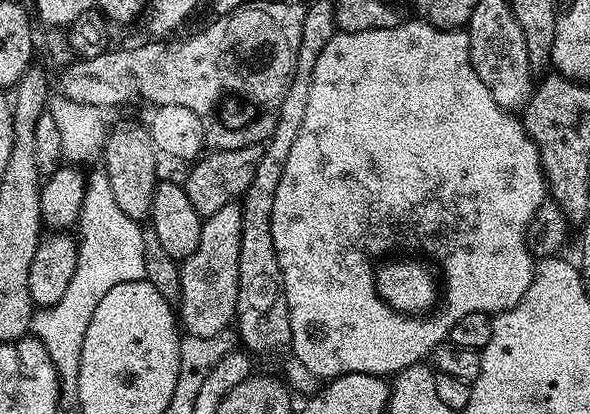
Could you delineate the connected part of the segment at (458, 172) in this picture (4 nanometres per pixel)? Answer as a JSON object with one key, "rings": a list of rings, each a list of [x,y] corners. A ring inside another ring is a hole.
{"rings":[[[404,21],[404,22],[402,22],[402,23],[401,23],[401,24],[400,24],[400,26],[398,26],[398,27],[393,27],[393,28],[392,28],[392,29],[368,29],[368,30],[367,30],[367,31],[365,31],[365,32],[364,32],[364,33],[348,33],[348,32],[347,32],[347,31],[338,31],[338,32],[337,32],[337,33],[335,33],[335,35],[334,35],[334,36],[333,36],[333,37],[332,37],[332,41],[328,41],[328,45],[324,45],[324,49],[323,49],[323,50],[322,50],[322,52],[321,52],[321,53],[320,53],[320,57],[316,57],[316,69],[312,69],[312,89],[311,89],[311,90],[309,90],[309,92],[308,92],[308,109],[307,109],[307,110],[305,110],[305,112],[304,112],[304,125],[300,125],[300,135],[299,135],[299,136],[298,136],[298,137],[296,137],[296,145],[292,145],[292,153],[288,153],[288,161],[287,161],[287,162],[286,162],[286,164],[285,164],[285,165],[284,165],[284,177],[280,177],[280,186],[278,186],[278,188],[277,188],[277,189],[276,189],[276,201],[272,201],[272,241],[273,241],[273,242],[274,242],[274,248],[275,248],[275,249],[276,249],[276,257],[277,257],[277,258],[278,258],[278,264],[279,264],[279,265],[280,265],[280,273],[281,273],[281,274],[282,274],[282,291],[283,291],[283,293],[285,293],[285,294],[286,294],[286,304],[287,304],[287,305],[288,305],[288,316],[289,316],[289,318],[290,318],[290,325],[291,325],[291,337],[290,337],[290,342],[289,342],[289,346],[290,346],[290,347],[291,347],[291,348],[293,348],[293,347],[294,347],[294,352],[292,352],[292,355],[293,355],[293,358],[295,358],[295,359],[299,359],[299,360],[300,360],[300,362],[302,362],[302,364],[303,364],[303,365],[304,365],[304,369],[308,369],[308,370],[309,370],[309,371],[310,371],[310,372],[312,372],[312,374],[314,374],[314,375],[315,375],[315,377],[317,377],[317,378],[318,378],[318,379],[319,379],[319,380],[322,380],[322,381],[329,381],[329,380],[332,380],[332,379],[334,379],[334,378],[335,378],[335,377],[337,377],[337,375],[347,375],[347,374],[348,374],[348,373],[364,373],[364,374],[365,374],[365,375],[381,375],[381,376],[383,376],[383,377],[393,377],[393,376],[395,376],[395,375],[397,375],[397,374],[398,374],[398,372],[400,372],[400,371],[403,371],[403,370],[404,370],[404,368],[405,368],[405,367],[410,367],[410,366],[412,366],[412,365],[413,365],[413,363],[421,363],[421,362],[423,362],[423,360],[425,360],[425,359],[426,359],[426,358],[427,358],[427,357],[429,357],[429,355],[430,355],[430,354],[432,354],[432,352],[433,352],[433,351],[434,351],[434,350],[435,350],[435,349],[436,349],[436,345],[440,345],[440,344],[441,344],[441,343],[445,343],[445,342],[447,342],[447,340],[449,340],[449,338],[450,338],[450,330],[451,330],[451,329],[452,329],[452,325],[456,325],[456,321],[460,321],[460,317],[464,317],[464,316],[466,316],[466,315],[467,315],[467,314],[468,314],[468,313],[484,313],[484,314],[485,314],[485,315],[489,315],[489,316],[491,316],[491,317],[493,317],[493,316],[495,316],[495,315],[497,315],[497,314],[498,314],[498,312],[499,312],[499,311],[507,311],[507,309],[508,309],[508,308],[510,308],[510,307],[514,307],[514,306],[516,306],[516,305],[517,305],[517,303],[518,303],[518,302],[520,302],[520,300],[521,300],[521,299],[522,299],[522,297],[523,297],[523,295],[524,295],[524,293],[525,293],[525,292],[526,292],[526,290],[527,290],[527,289],[529,289],[529,288],[530,288],[530,282],[531,282],[531,281],[532,281],[532,277],[533,277],[533,276],[534,276],[534,268],[535,268],[535,266],[536,266],[536,259],[535,259],[535,256],[533,256],[533,255],[531,255],[531,253],[530,253],[530,250],[529,250],[529,249],[528,249],[528,245],[527,245],[527,244],[526,244],[526,230],[527,230],[527,229],[528,229],[528,221],[532,221],[532,213],[536,213],[536,209],[540,209],[540,205],[541,205],[541,204],[542,204],[542,203],[544,203],[544,202],[547,202],[547,199],[548,199],[548,192],[547,192],[547,190],[546,190],[546,178],[545,178],[545,177],[544,177],[544,173],[543,173],[543,172],[542,172],[542,166],[541,166],[541,165],[540,165],[540,153],[539,153],[539,152],[538,152],[538,150],[537,150],[537,149],[536,149],[536,145],[535,145],[535,144],[534,144],[534,143],[533,143],[533,141],[532,141],[532,140],[530,140],[530,138],[529,138],[529,137],[528,137],[528,133],[527,133],[527,132],[526,132],[526,130],[525,130],[525,129],[523,129],[523,128],[522,128],[522,120],[521,120],[521,118],[519,118],[519,116],[518,116],[518,115],[517,115],[517,114],[515,114],[515,112],[513,112],[513,111],[505,111],[505,109],[504,109],[504,108],[502,108],[502,107],[501,107],[501,106],[500,106],[500,105],[496,105],[496,101],[492,101],[492,93],[488,93],[488,89],[484,89],[484,81],[480,81],[480,77],[476,77],[476,69],[472,69],[472,61],[471,61],[471,60],[470,60],[470,36],[469,36],[469,34],[467,34],[467,32],[466,32],[466,31],[465,31],[465,30],[462,30],[462,29],[451,29],[451,28],[448,28],[448,27],[433,27],[433,26],[432,26],[432,24],[431,24],[431,23],[429,23],[429,21],[417,21],[417,22],[418,22],[418,23],[410,23],[410,21]],[[410,251],[419,251],[419,253],[420,253],[420,254],[422,254],[422,255],[427,255],[427,257],[426,257],[426,256],[422,256],[422,257],[425,257],[425,258],[426,258],[426,259],[427,259],[427,260],[430,260],[430,259],[435,259],[435,261],[436,261],[436,262],[438,262],[438,263],[439,263],[439,265],[440,265],[440,266],[442,266],[442,275],[441,275],[441,271],[440,271],[440,279],[441,279],[441,283],[440,283],[440,287],[441,287],[441,290],[442,290],[442,292],[441,292],[441,295],[440,295],[440,308],[441,308],[441,307],[442,307],[442,311],[438,311],[438,310],[439,310],[439,309],[434,309],[434,310],[431,310],[431,311],[430,311],[430,312],[429,312],[429,313],[426,313],[426,314],[423,314],[423,315],[422,315],[422,316],[421,316],[421,317],[419,317],[419,316],[417,316],[417,315],[405,315],[405,313],[404,313],[404,312],[403,312],[403,311],[397,311],[397,310],[396,310],[396,309],[392,309],[392,308],[391,308],[391,307],[389,307],[389,305],[387,305],[387,303],[385,303],[385,301],[384,301],[384,300],[382,300],[382,299],[381,299],[381,298],[380,298],[380,297],[379,297],[379,296],[378,296],[378,291],[377,291],[377,290],[376,290],[376,288],[375,288],[375,287],[374,287],[374,272],[375,272],[375,270],[376,270],[376,262],[375,262],[375,263],[374,263],[374,259],[378,259],[378,258],[379,258],[379,259],[378,259],[378,260],[381,260],[381,259],[382,259],[382,258],[383,258],[383,257],[390,257],[390,256],[393,256],[393,255],[394,255],[394,254],[395,254],[395,253],[414,253],[414,252],[410,252]]]}

